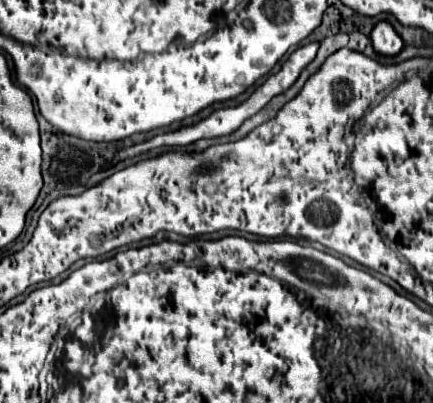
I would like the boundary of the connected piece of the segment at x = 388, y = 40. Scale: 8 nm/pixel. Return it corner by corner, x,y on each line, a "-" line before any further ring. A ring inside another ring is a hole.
378,22
370,38
372,38
374,50
382,56
396,56
404,48
402,38
394,32
394,28
388,22

